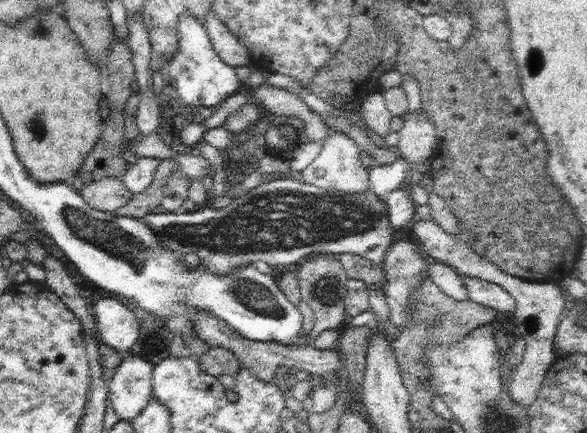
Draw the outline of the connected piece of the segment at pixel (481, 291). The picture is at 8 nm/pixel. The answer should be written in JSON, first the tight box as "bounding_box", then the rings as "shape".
{"bounding_box":[459,274,516,318],"shape":[[[459,274],[459,277],[466,286],[470,300],[496,309],[500,318],[512,317],[515,314],[516,302],[514,298],[499,284],[464,274]]]}

